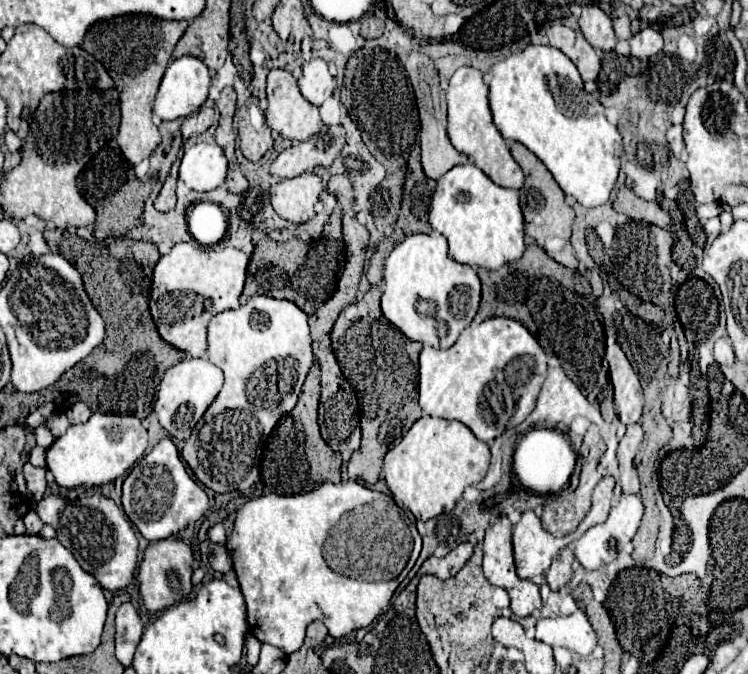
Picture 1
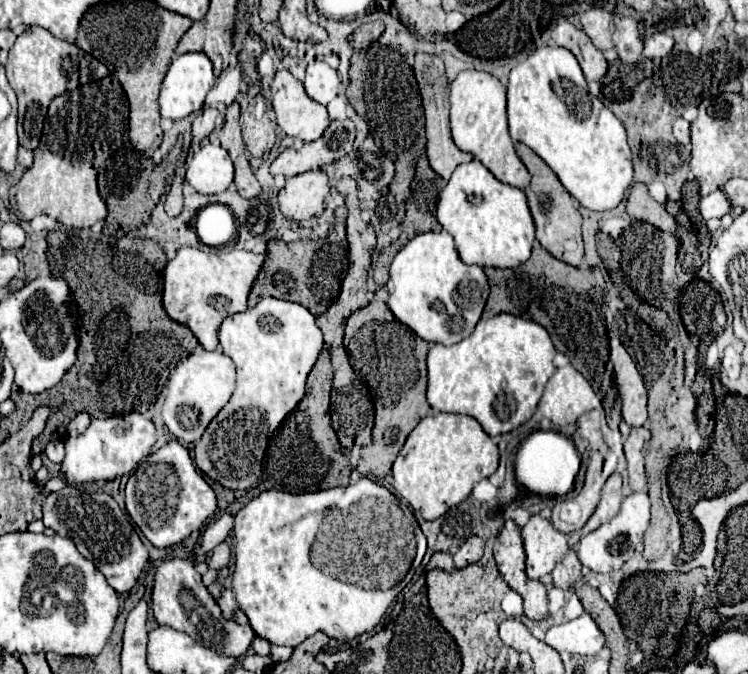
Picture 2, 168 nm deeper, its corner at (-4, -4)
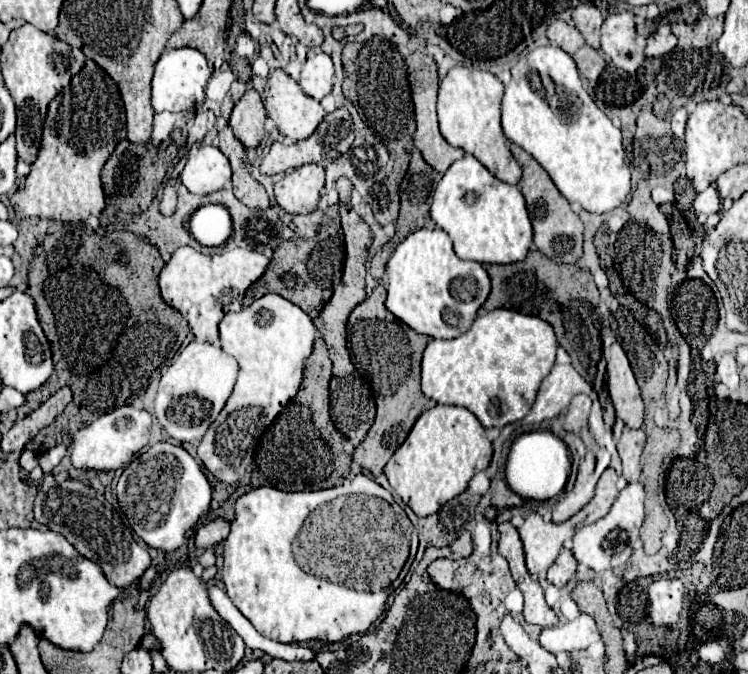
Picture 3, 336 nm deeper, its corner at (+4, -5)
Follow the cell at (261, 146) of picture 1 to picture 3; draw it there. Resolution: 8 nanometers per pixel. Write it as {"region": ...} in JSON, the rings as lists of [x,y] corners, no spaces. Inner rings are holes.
{"region":[[[254,89],[246,91],[244,97],[234,105],[230,115],[230,127],[236,139],[246,149],[256,149],[264,139],[266,133],[264,119],[266,119],[266,111],[260,101],[260,95]]]}

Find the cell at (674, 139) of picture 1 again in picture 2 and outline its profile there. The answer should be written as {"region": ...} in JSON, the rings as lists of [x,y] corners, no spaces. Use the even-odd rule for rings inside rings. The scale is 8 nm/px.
{"region":[[[678,118],[674,122],[674,136],[680,144],[688,144],[690,142],[690,122],[684,118]]]}

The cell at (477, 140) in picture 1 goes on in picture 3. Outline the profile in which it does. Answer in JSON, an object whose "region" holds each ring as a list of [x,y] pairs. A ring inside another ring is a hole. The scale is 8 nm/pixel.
{"region":[[[454,67],[440,81],[438,121],[440,121],[442,137],[452,147],[460,147],[466,153],[474,155],[496,179],[516,185],[522,179],[522,169],[512,157],[500,127],[502,93],[504,93],[504,85],[492,73],[468,69],[468,67]]]}

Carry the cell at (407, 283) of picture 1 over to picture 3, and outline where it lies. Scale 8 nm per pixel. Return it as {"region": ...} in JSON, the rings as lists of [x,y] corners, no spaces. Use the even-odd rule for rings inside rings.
{"region":[[[438,227],[432,231],[420,229],[410,233],[392,253],[386,265],[386,273],[388,273],[386,309],[416,333],[428,335],[432,339],[454,339],[466,333],[476,317],[476,311],[482,307],[482,303],[490,293],[490,279],[488,273],[482,269],[482,265],[476,261],[458,259],[452,249],[450,237]]]}

